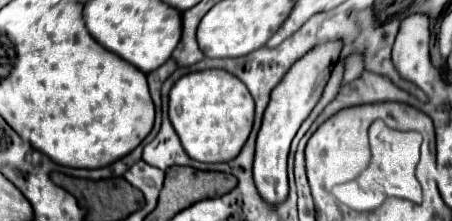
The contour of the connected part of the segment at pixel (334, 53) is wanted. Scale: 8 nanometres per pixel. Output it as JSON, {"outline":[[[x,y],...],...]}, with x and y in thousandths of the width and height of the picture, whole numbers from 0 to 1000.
{"outline":[[[743,176],[735,186],[717,186],[708,204],[699,204],[695,222],[686,222],[677,240],[677,258],[664,258],[664,276],[655,276],[655,294],[646,294],[628,357],[615,376],[615,394],[606,394],[606,412],[597,430],[597,466],[584,502],[584,538],[580,538],[580,575],[571,593],[571,629],[566,629],[566,719],[562,719],[562,819],[566,846],[575,864],[575,882],[584,891],[584,910],[611,928],[619,910],[628,910],[637,891],[637,792],[633,792],[633,719],[637,719],[637,683],[642,683],[642,647],[655,611],[655,593],[664,584],[668,548],[686,520],[686,502],[695,493],[695,475],[708,457],[712,412],[730,357],[730,330],[739,312],[739,294],[752,267],[752,231],[757,231],[757,186]]]}

